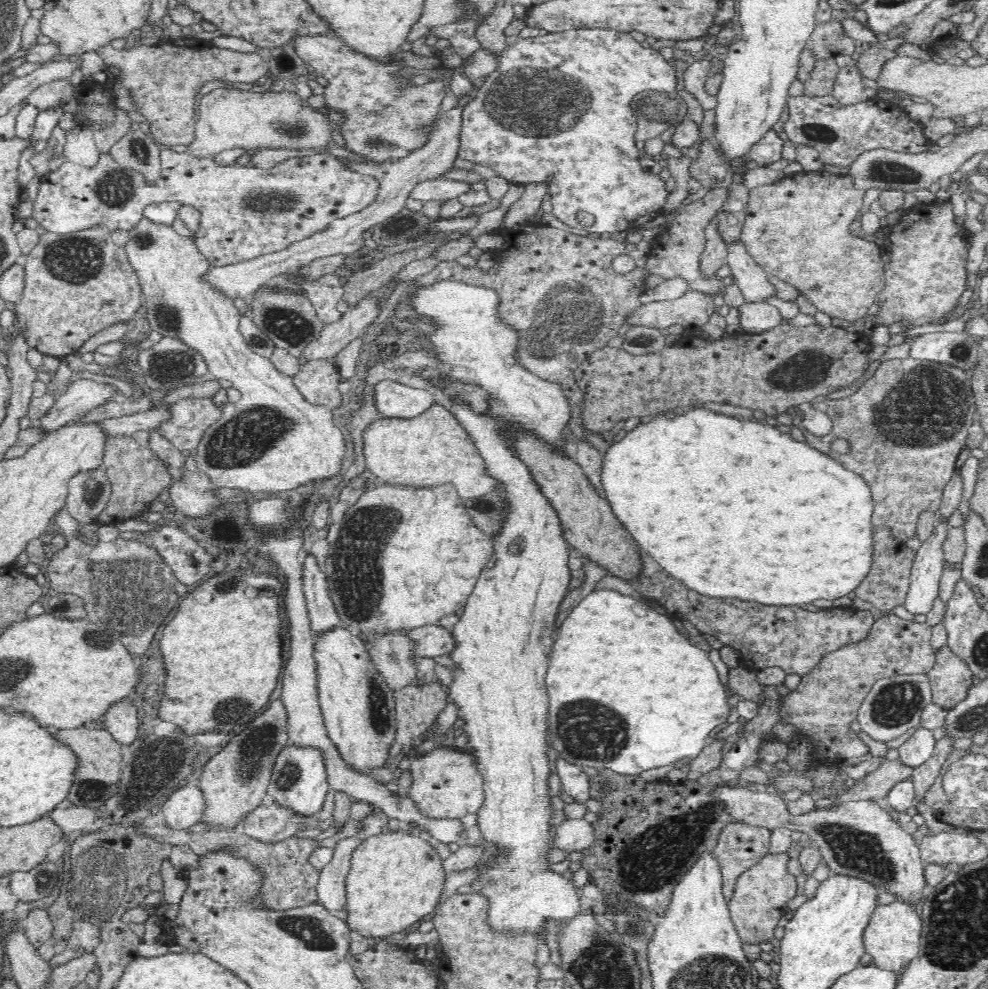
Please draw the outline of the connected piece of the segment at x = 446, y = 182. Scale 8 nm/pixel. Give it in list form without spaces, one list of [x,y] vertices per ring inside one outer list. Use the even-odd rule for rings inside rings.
[[[442,178],[424,179],[413,187],[411,194],[422,200],[454,199],[460,194],[474,190],[474,184],[468,180],[453,180]]]

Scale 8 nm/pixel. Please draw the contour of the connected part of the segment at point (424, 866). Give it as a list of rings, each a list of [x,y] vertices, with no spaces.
[[[383,830],[378,835],[368,836],[354,846],[347,859],[344,879],[344,895],[341,906],[342,916],[347,927],[360,936],[382,937],[394,932],[407,930],[413,923],[432,912],[438,897],[443,891],[445,878],[439,870],[440,857],[436,850],[424,839],[407,832]]]

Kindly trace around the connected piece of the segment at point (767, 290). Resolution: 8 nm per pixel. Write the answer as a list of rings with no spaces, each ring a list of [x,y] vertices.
[[[741,236],[736,240],[728,240],[725,270],[726,274],[736,278],[745,300],[762,301],[774,294],[774,287],[768,282],[767,276],[762,274]]]

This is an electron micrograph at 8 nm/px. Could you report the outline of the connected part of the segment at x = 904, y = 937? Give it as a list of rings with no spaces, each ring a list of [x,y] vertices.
[[[901,899],[892,900],[888,904],[877,904],[870,913],[863,928],[863,945],[865,951],[872,956],[871,962],[877,967],[900,972],[919,951],[921,920],[915,906]]]

